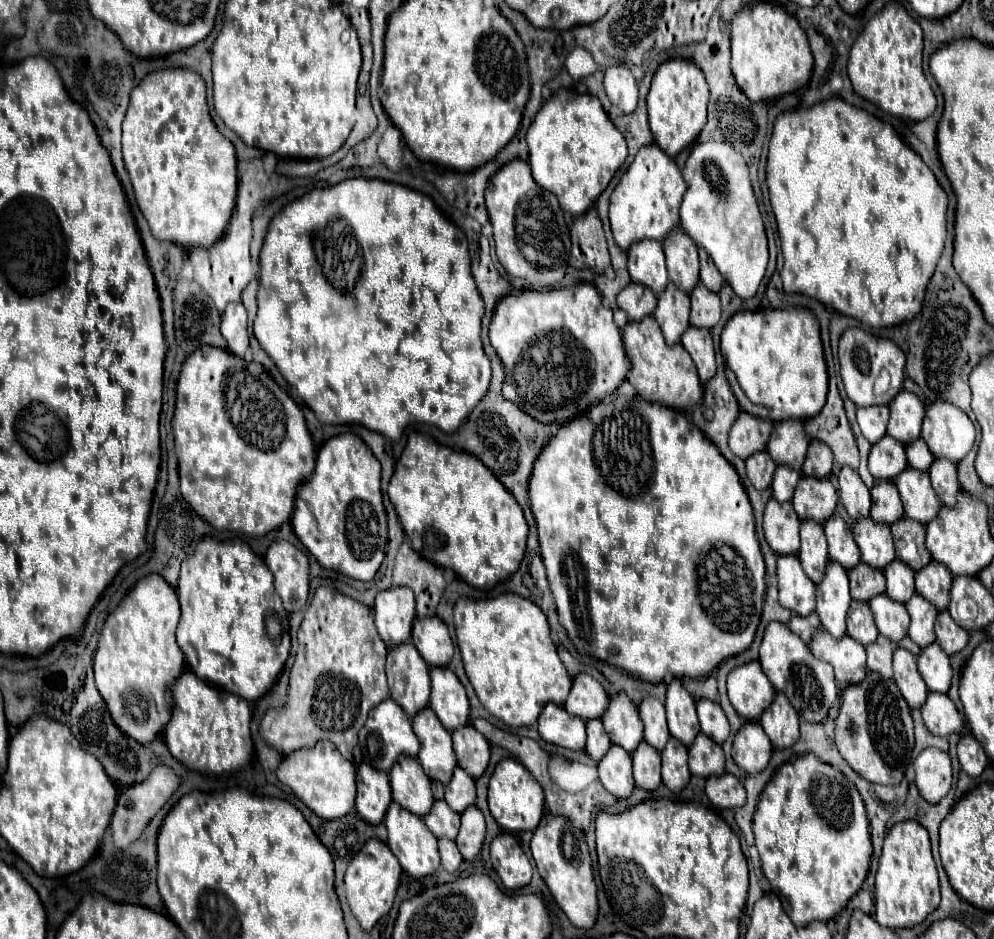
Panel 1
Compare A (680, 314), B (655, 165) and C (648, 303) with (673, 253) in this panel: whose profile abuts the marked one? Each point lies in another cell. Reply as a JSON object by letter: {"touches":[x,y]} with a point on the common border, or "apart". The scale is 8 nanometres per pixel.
{"A":{"touches":[679,287]},"B":{"touches":[669,233]},"C":"apart"}

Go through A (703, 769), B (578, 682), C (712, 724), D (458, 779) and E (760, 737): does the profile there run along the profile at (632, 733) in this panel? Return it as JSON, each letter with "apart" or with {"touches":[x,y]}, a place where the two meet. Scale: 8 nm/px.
{"A":"apart","B":{"touches":[607,705]},"C":"apart","D":"apart","E":"apart"}

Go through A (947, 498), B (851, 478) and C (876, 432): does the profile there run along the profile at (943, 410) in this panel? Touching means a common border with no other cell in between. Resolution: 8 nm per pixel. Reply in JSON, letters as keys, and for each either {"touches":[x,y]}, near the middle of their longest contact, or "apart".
{"A":{"touches":[947,459]},"B":"apart","C":"apart"}

